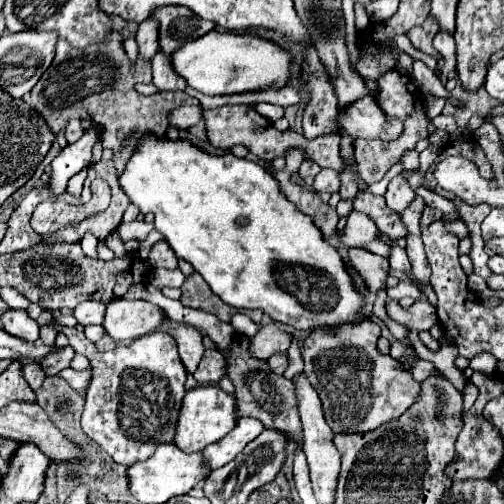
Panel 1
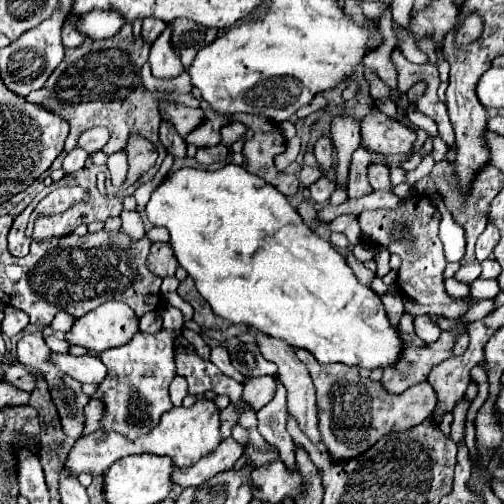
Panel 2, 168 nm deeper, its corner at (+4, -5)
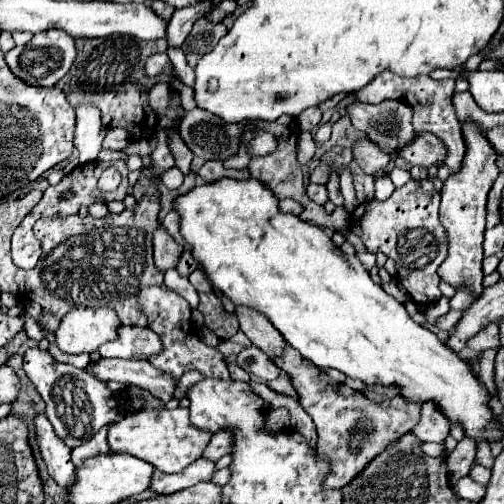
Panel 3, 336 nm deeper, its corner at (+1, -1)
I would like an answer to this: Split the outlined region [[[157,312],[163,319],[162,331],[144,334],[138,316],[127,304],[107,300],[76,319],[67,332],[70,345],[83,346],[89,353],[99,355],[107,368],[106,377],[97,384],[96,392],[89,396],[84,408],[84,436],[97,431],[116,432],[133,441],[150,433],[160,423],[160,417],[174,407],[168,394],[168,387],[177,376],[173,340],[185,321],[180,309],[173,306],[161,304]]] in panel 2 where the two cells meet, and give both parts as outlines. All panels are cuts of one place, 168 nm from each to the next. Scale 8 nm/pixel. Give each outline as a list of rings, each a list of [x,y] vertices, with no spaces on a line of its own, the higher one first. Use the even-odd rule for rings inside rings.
[[[107,300],[92,312],[76,319],[67,332],[67,340],[70,345],[83,346],[89,353],[100,355],[104,350],[128,344],[128,341],[140,332],[140,320],[127,304],[119,300]]]
[[[161,304],[157,307],[160,318],[163,320],[162,331],[156,334],[137,333],[128,344],[104,350],[99,357],[107,368],[107,375],[104,380],[97,384],[96,392],[89,396],[88,404],[84,408],[84,436],[93,434],[93,432],[116,432],[128,438],[128,440],[136,440],[147,435],[160,423],[160,417],[168,410],[174,407],[170,394],[168,394],[169,386],[177,376],[175,364],[175,348],[173,346],[174,336],[183,329],[183,315],[180,309],[173,306]]]

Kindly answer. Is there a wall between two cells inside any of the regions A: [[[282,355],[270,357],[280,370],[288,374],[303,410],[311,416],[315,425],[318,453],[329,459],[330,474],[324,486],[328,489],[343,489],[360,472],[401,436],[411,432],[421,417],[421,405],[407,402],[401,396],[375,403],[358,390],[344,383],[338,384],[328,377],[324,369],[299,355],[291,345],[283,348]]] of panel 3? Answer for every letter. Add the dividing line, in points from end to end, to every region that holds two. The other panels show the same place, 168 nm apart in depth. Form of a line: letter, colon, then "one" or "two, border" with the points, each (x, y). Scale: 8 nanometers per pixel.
A: one

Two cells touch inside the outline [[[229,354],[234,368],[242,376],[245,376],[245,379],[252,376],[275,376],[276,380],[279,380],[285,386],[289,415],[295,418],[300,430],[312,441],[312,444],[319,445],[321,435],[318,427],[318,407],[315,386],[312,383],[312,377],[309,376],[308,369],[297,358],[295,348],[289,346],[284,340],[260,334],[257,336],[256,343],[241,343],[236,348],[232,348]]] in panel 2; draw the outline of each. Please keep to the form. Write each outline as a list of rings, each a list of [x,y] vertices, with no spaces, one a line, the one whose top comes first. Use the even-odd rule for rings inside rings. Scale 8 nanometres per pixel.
[[[260,334],[257,336],[257,347],[260,348],[261,356],[266,360],[277,364],[277,377],[287,391],[287,409],[289,415],[295,418],[300,430],[312,441],[312,444],[319,445],[321,435],[318,427],[318,407],[315,386],[312,377],[304,363],[297,358],[295,348],[289,346],[284,340],[272,338],[272,336]]]
[[[241,343],[236,348],[230,350],[230,359],[234,368],[245,376],[245,379],[252,376],[275,376],[277,377],[277,364],[266,360],[261,356],[260,348],[257,343]]]

